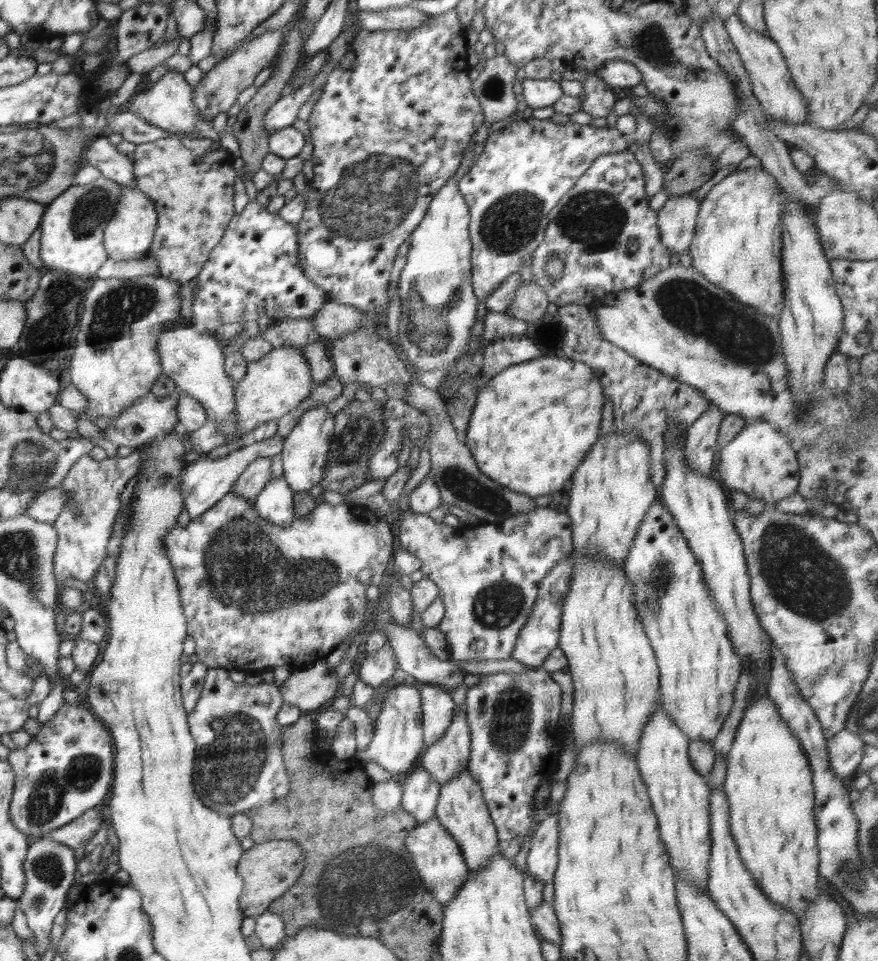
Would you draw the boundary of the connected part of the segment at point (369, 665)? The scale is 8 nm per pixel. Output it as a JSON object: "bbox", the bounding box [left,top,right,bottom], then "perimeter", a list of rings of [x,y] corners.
{"bbox":[358,643,398,687],"perimeter":[[[386,643],[382,649],[366,655],[364,663],[358,670],[358,679],[374,687],[380,687],[398,669],[397,658],[390,644]]]}

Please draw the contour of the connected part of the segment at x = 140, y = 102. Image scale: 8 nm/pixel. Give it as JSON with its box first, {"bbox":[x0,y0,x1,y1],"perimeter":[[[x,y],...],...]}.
{"bbox":[123,70,220,141],"perimeter":[[[169,70],[154,83],[148,83],[148,85],[143,83],[123,109],[134,112],[150,124],[170,133],[184,133],[185,136],[188,136],[188,133],[196,133],[196,135],[202,135],[204,139],[220,141],[220,134],[214,130],[213,120],[208,122],[196,112],[196,108],[192,104],[192,89],[193,87],[186,82],[182,72]]]}

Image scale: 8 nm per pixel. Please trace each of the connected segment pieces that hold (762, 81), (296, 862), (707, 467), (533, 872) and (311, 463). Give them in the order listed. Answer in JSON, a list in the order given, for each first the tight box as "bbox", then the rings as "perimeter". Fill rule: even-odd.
[{"bbox":[725,13,808,124],"perimeter":[[[737,13],[730,15],[725,20],[725,29],[730,36],[732,45],[736,48],[737,54],[740,56],[741,62],[744,64],[753,95],[763,108],[763,112],[772,115],[772,119],[784,121],[784,123],[786,121],[794,124],[808,123],[806,100],[804,100],[804,96],[796,88],[776,42],[771,40],[767,34],[762,34],[750,27],[746,27],[740,21]]]},{"bbox":[237,840,304,919],"perimeter":[[[278,840],[256,843],[248,851],[244,851],[238,861],[237,872],[244,882],[239,908],[246,918],[258,919],[268,911],[270,904],[283,896],[299,880],[304,867],[304,850],[294,840]]]},{"bbox":[685,402,725,475],"perimeter":[[[709,402],[702,416],[687,429],[685,456],[689,468],[704,475],[715,472],[718,457],[716,444],[725,416],[716,404]]]},{"bbox":[527,815,558,885],"perimeter":[[[548,815],[535,828],[527,856],[527,875],[542,885],[553,881],[558,865],[558,816]]]},{"bbox":[282,404,335,491],"perimeter":[[[314,404],[311,408],[308,408],[302,415],[299,416],[299,420],[294,429],[291,430],[289,436],[284,439],[284,445],[282,450],[282,475],[286,481],[288,481],[288,487],[296,491],[309,491],[315,484],[320,484],[322,481],[322,475],[324,475],[324,464],[326,463],[327,453],[331,446],[332,439],[335,432],[335,416],[328,411],[328,408],[324,404]]]}]

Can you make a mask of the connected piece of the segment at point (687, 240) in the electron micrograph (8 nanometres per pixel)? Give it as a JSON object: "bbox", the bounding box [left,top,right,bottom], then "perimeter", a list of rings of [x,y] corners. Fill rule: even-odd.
{"bbox":[658,194,701,256],"perimeter":[[[691,194],[670,197],[658,211],[660,241],[676,256],[688,252],[696,234],[701,202]]]}

